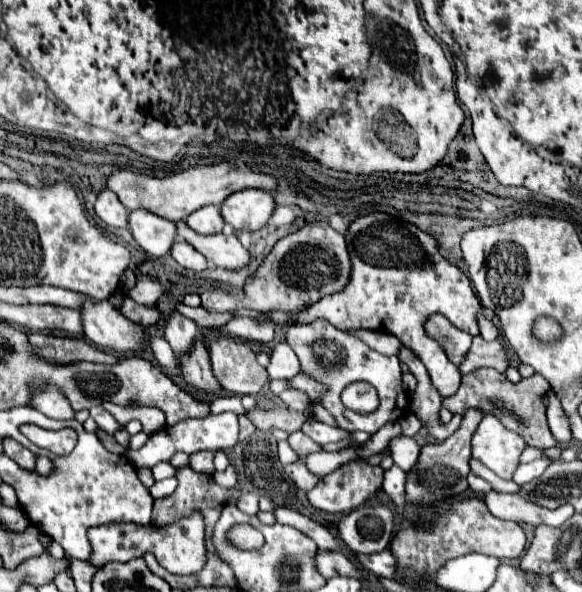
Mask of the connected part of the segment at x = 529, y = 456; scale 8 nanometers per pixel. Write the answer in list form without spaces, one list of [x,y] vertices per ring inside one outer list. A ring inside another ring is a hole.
[[[527,446],[520,456],[520,464],[528,463],[536,459],[548,458],[542,449]]]

